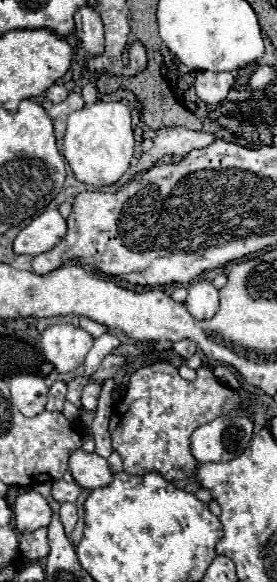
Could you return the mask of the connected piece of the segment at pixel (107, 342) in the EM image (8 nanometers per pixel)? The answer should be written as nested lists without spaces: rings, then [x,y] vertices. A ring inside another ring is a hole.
[[[102,334],[100,338],[96,338],[96,342],[94,342],[94,346],[92,346],[92,350],[88,352],[88,356],[86,356],[86,360],[84,360],[84,374],[86,376],[90,376],[92,372],[96,372],[98,368],[100,368],[100,364],[102,364],[102,360],[114,350],[114,348],[118,348],[118,344],[120,344],[120,340],[114,336],[114,334]]]

